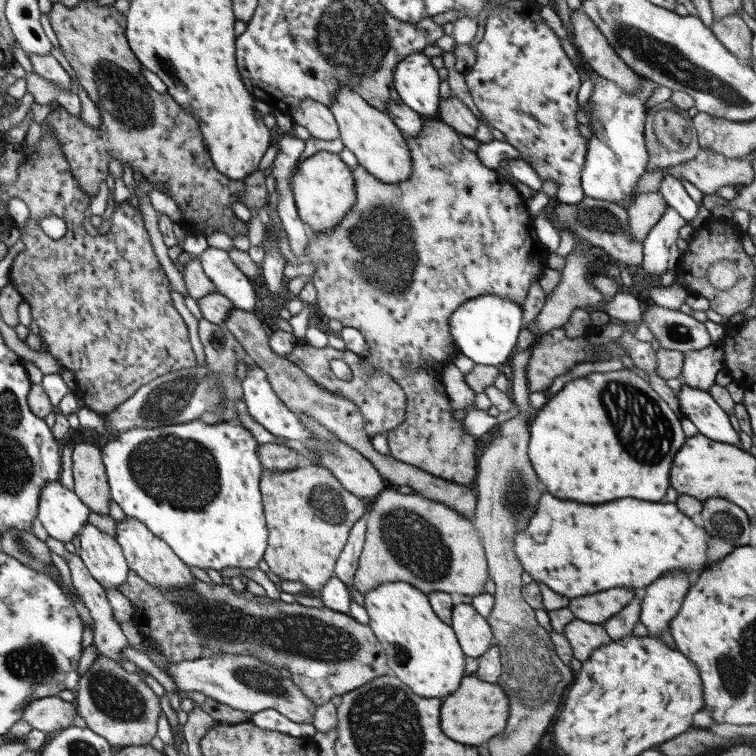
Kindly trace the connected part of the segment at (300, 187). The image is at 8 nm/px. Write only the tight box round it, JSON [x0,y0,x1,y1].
[291,152,357,236]

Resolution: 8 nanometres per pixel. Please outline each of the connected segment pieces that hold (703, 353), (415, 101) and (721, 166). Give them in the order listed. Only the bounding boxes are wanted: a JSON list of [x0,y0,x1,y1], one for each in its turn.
[[679,344,725,392],[393,52,441,118],[613,146,755,208]]

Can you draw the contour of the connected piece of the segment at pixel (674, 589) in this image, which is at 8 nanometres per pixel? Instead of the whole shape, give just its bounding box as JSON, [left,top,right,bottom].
[639,574,691,640]

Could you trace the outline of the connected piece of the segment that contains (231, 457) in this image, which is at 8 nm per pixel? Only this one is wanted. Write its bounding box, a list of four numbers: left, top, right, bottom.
[101,420,267,572]

